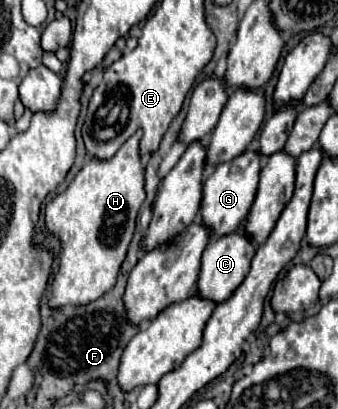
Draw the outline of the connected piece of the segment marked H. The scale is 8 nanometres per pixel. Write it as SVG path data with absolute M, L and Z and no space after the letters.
M141 130L133 134L111 160L99 162L91 158L79 170L69 188L45 206L45 230L61 242L59 270L53 278L49 298L49 306L53 310L91 304L113 288L135 234L139 206L145 200L139 140Z

